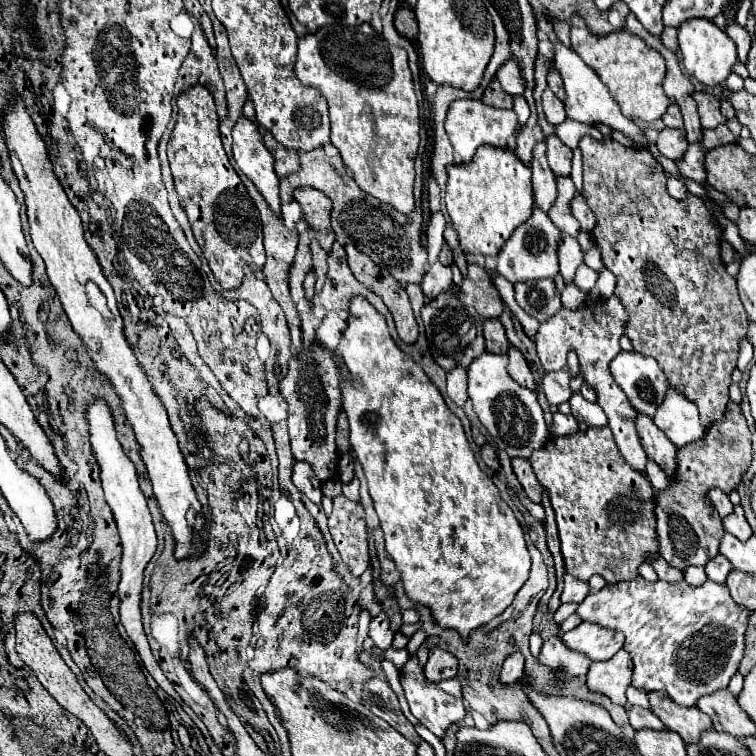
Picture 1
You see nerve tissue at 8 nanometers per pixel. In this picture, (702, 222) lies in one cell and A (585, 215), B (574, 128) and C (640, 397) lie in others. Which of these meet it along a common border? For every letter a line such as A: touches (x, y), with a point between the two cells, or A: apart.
A: touches (591, 211)
B: touches (589, 135)
C: touches (657, 363)

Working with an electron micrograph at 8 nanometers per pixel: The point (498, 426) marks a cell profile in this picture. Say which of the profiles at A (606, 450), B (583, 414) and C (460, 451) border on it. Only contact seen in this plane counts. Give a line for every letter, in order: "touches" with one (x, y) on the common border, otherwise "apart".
A: touches (540, 447)
B: apart
C: apart

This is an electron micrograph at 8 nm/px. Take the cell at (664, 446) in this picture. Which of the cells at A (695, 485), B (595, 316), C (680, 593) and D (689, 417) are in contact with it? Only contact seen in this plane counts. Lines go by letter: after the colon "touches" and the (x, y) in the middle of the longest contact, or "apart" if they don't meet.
A: touches (676, 465)
B: touches (639, 438)
C: apart
D: touches (664, 433)

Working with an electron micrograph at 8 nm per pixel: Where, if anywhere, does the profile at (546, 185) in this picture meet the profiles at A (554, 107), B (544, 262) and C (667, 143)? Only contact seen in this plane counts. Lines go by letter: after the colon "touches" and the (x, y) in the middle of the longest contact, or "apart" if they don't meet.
A: apart
B: touches (541, 208)
C: apart

